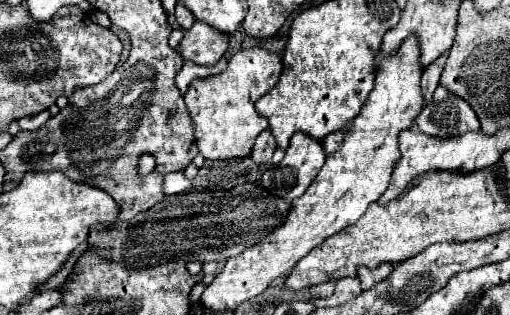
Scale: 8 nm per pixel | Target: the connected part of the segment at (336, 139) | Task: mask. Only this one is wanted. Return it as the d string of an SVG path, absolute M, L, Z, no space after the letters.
M341 129L339 133L331 133L329 137L325 137L323 139L323 149L325 149L325 153L327 155L331 155L331 153L335 153L341 145L343 145L343 141L345 141L345 135L347 135L347 131L345 129Z

